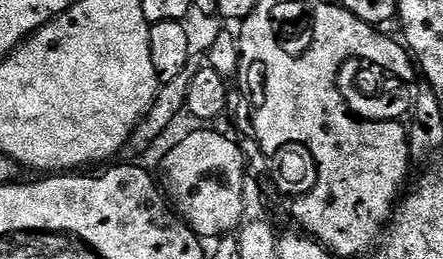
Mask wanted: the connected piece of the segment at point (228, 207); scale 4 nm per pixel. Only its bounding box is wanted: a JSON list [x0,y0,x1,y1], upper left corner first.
[162,129,246,241]

